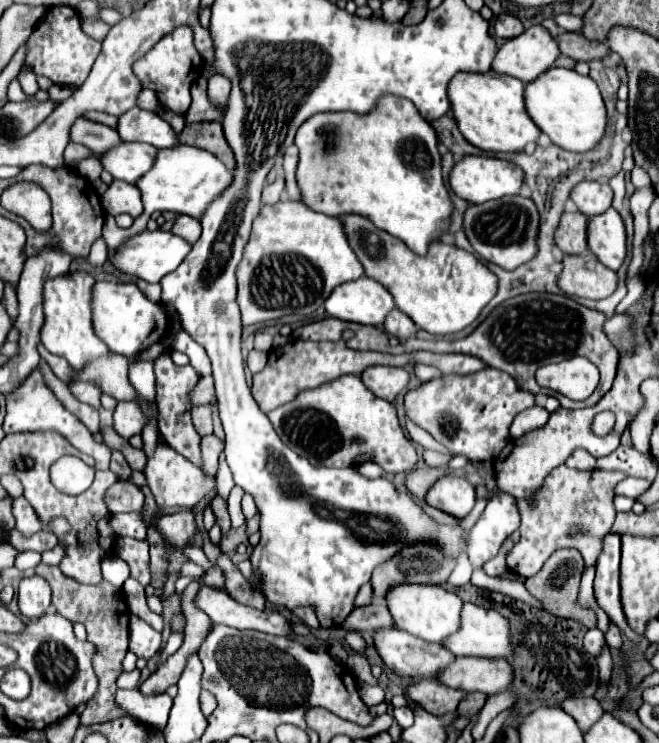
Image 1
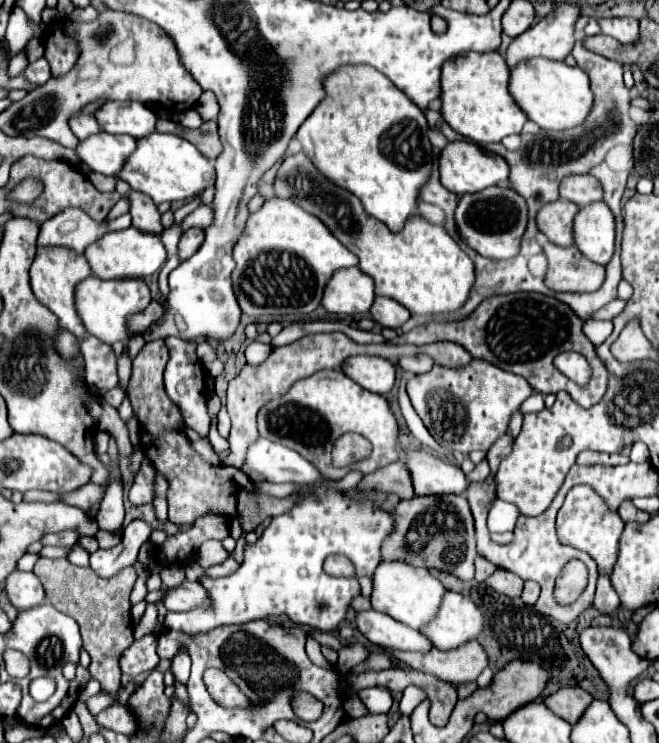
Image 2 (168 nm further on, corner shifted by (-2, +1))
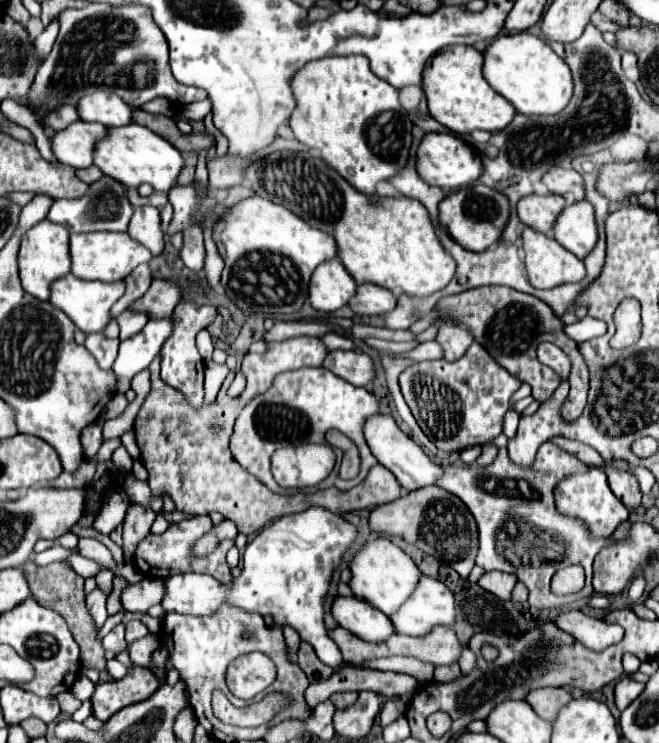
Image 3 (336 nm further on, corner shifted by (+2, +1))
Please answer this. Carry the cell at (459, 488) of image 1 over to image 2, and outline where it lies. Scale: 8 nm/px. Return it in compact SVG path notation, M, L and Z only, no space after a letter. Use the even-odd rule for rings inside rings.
M406 451L406 469L414 481L416 495L464 495L468 481L460 467L446 463L426 451Z

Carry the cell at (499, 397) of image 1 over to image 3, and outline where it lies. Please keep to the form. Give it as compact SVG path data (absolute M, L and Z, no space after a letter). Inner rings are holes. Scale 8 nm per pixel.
M472 343L464 357L454 363L444 359L412 363L400 375L402 395L412 415L442 451L462 451L498 437L502 433L508 401L520 385L522 381L498 367L478 343Z

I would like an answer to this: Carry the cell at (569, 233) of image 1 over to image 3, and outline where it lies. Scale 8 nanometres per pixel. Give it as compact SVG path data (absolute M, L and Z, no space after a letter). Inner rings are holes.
M528 195L518 201L516 211L524 225L528 225L534 231L540 231L544 235L550 235L556 219L564 207L566 207L566 201L560 195L548 195L548 197Z

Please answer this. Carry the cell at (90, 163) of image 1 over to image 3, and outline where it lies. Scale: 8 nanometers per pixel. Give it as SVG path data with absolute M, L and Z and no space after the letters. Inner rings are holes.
M86 3L84 9L62 11L58 15L58 21L60 21L60 33L54 43L54 49L42 61L28 93L28 107L36 115L38 123L48 133L48 137L56 135L56 131L52 131L44 123L44 117L48 113L54 113L60 105L66 105L66 103L76 107L84 95L94 93L98 89L116 93L118 97L124 99L124 103L130 103L130 107L140 107L146 101L152 101L158 97L166 97L168 101L180 103L180 105L188 105L208 97L206 91L198 87L186 87L174 79L168 65L168 43L162 37L160 27L150 19L150 11L146 11L146 7L114 7L106 3Z

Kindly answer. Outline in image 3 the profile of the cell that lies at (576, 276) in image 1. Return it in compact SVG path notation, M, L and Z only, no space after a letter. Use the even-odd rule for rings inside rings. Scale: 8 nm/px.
M530 227L522 231L522 249L526 253L528 279L536 289L554 289L564 283L578 283L586 277L584 263L564 249L556 239Z

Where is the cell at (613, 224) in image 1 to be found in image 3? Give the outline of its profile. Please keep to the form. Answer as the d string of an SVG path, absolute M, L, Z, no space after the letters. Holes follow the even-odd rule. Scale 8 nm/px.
M588 201L568 205L558 217L558 223L554 225L554 239L562 247L572 251L578 259L588 257L598 243L594 207Z

